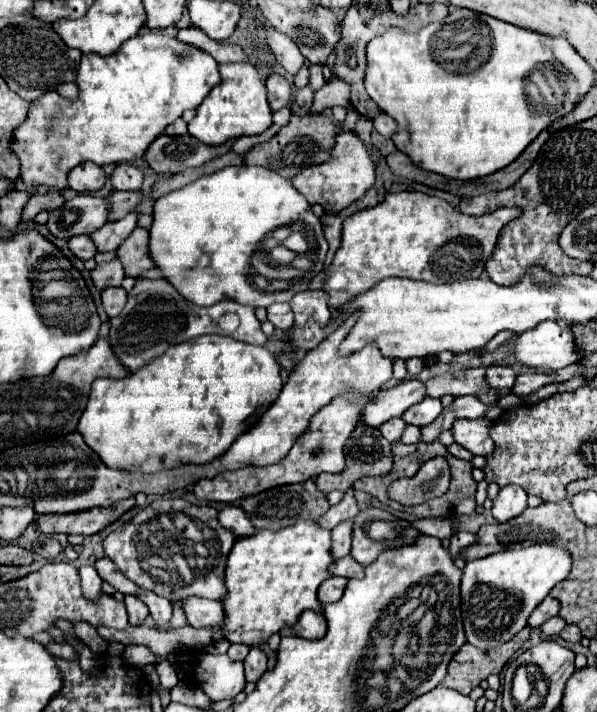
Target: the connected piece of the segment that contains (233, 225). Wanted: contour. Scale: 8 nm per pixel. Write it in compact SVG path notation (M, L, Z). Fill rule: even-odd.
M228 166L214 174L202 176L196 182L158 198L154 202L152 218L154 220L150 226L148 252L152 252L154 264L164 272L164 278L174 288L178 288L178 292L186 300L192 300L192 304L198 304L198 306L212 306L226 298L252 306L252 308L258 308L258 306L268 308L274 302L290 302L290 298L296 292L264 294L248 284L246 272L250 268L250 254L256 250L256 244L264 238L262 230L276 230L280 226L302 222L314 232L320 258L326 252L326 240L324 240L324 232L320 228L320 220L312 214L306 198L300 196L300 192L296 192L292 188L290 180L286 180L280 174L276 174L268 168L262 168L262 166Z

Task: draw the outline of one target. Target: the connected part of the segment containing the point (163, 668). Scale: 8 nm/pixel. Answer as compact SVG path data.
M162 660L156 664L156 674L160 678L160 684L164 688L172 688L178 684L178 676L176 676L176 670L172 668L172 664L168 660Z

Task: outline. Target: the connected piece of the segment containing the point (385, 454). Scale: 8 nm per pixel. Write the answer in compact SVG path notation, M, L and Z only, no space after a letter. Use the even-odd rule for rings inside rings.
M364 424L356 426L352 436L344 444L344 454L346 454L346 466L344 466L344 470L340 474L320 474L316 478L316 486L320 488L320 492L324 492L324 494L328 494L332 490L346 492L348 488L352 488L352 484L358 478L364 478L364 476L384 476L384 474L388 474L392 470L390 442L380 436L378 428L364 426Z

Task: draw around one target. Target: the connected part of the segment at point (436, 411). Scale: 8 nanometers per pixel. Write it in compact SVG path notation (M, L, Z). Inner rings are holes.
M426 396L420 404L416 404L416 408L408 408L408 412L404 412L402 420L406 424L414 424L414 426L422 428L422 426L432 424L432 420L436 420L440 416L440 412L442 412L440 400Z

